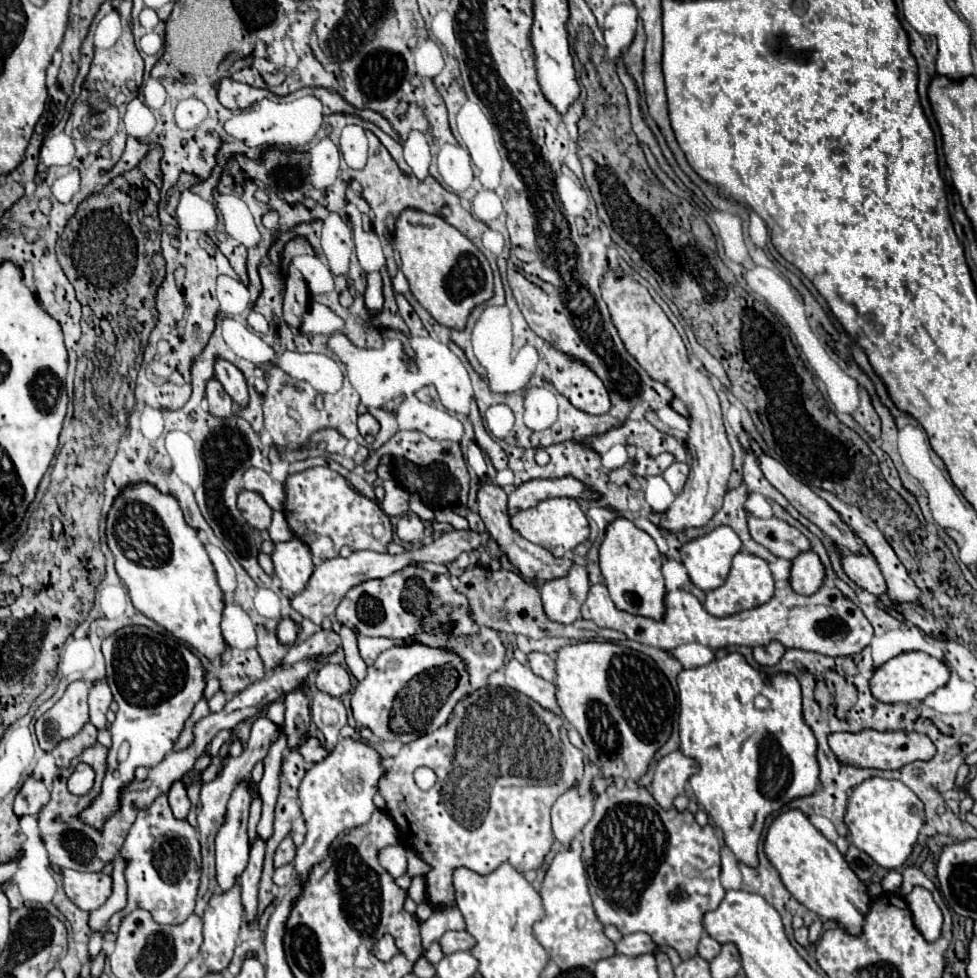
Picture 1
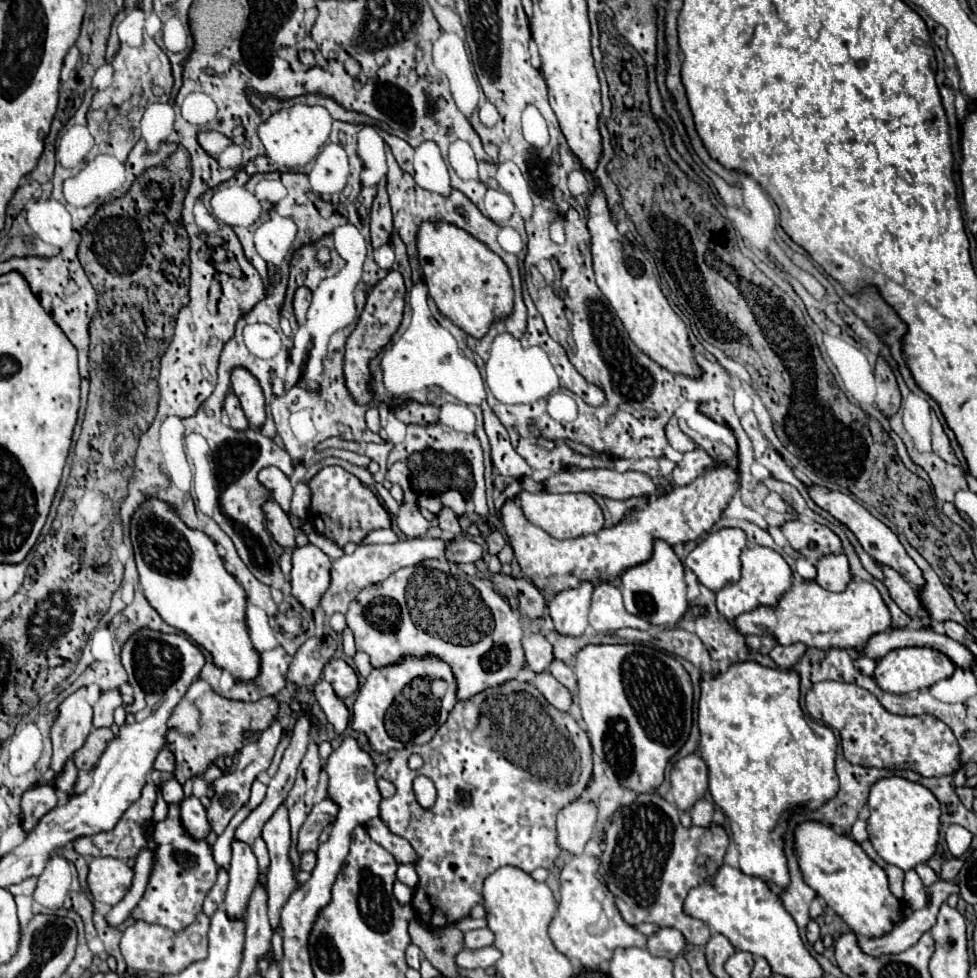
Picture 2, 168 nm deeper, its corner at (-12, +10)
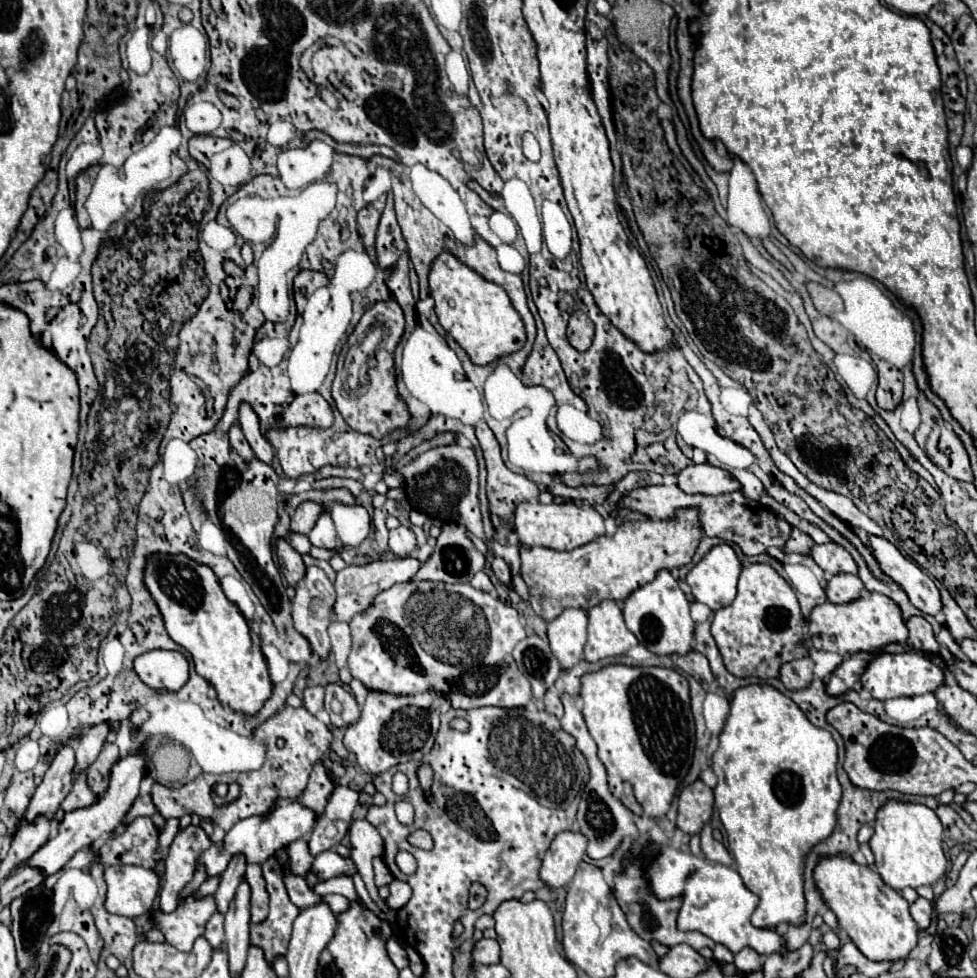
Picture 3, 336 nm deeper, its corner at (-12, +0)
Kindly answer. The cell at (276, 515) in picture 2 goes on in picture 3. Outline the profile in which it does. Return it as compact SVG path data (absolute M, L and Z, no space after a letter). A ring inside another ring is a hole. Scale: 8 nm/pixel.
M278 539L278 541L276 541L276 547L278 547L280 571L282 571L282 575L286 577L288 585L296 587L298 581L306 575L306 565L304 565L300 553L294 551L294 549L290 547L290 543L286 543L284 539Z

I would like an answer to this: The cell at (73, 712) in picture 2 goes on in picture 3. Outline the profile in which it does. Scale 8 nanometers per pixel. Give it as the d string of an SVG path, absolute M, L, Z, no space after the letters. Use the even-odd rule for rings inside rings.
M64 745L56 753L52 765L48 767L48 771L44 775L44 781L36 789L32 801L26 809L24 819L28 823L32 823L40 815L44 815L46 819L54 819L60 803L72 791L72 781L74 781L72 767L74 767L74 749Z

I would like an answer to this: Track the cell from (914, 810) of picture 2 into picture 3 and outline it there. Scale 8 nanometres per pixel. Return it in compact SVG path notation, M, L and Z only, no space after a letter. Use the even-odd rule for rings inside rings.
M888 801L878 811L874 835L870 839L870 847L876 857L876 869L882 881L896 891L906 887L916 889L920 885L932 887L940 877L946 875L948 867L942 851L942 831L944 827L932 809L916 803Z

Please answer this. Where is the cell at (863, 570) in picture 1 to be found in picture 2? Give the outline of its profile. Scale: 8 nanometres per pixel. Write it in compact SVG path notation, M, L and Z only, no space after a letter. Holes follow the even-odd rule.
M880 565L882 573L884 573L884 585L888 587L890 591L890 597L896 601L896 605L906 611L910 617L920 609L920 601L912 589L912 585L898 573L894 571L892 567L888 565Z

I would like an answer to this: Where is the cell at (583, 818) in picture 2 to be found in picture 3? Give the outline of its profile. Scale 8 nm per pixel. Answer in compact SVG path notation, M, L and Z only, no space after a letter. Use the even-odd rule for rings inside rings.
M562 831L552 841L540 867L540 879L548 889L560 889L572 881L578 863L584 859L584 835Z

